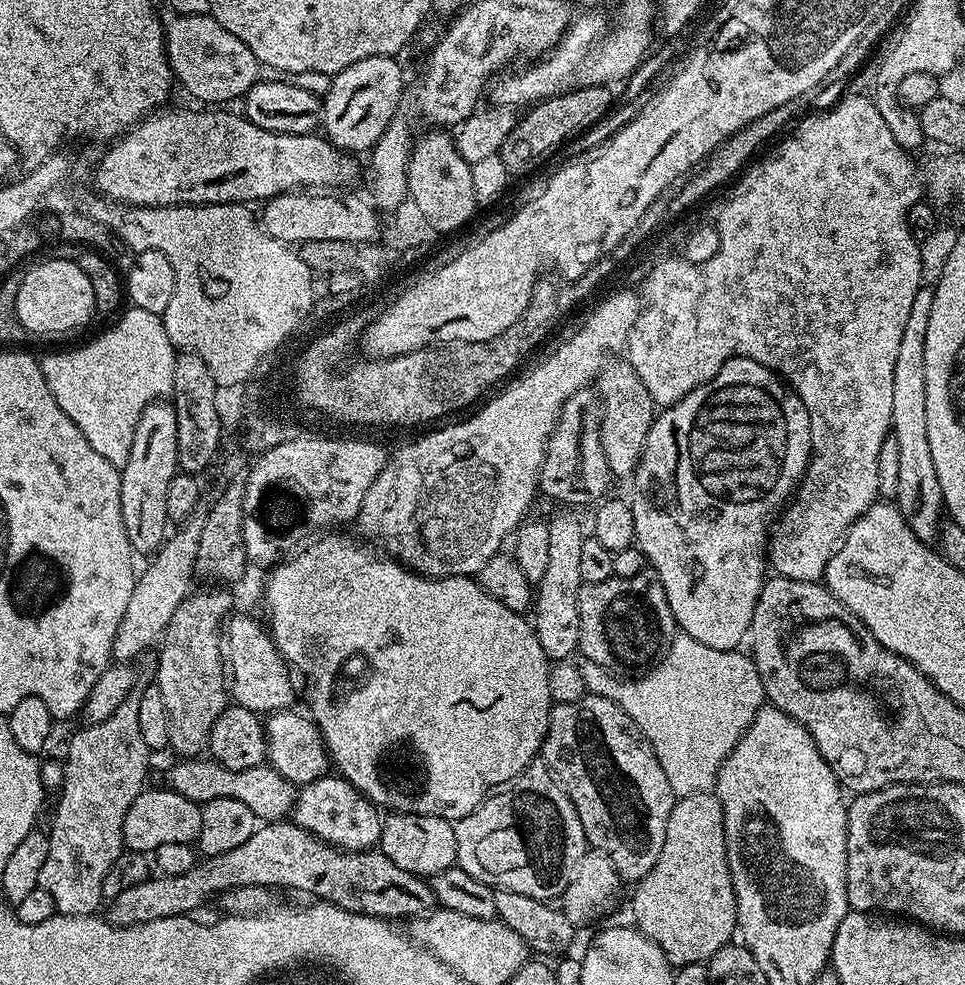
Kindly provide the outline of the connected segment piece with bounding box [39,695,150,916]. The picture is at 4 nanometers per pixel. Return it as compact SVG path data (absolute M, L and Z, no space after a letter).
M135 695L128 696L126 702L118 706L114 714L110 714L110 718L81 729L81 732L73 734L72 741L68 744L68 757L64 760L64 793L56 804L52 828L47 829L50 854L46 854L46 862L40 875L39 888L46 890L50 898L54 898L56 911L62 916L95 916L101 911L104 900L102 878L106 878L110 866L114 866L114 858L125 851L122 822L134 798L145 791L144 779L148 776L148 756L150 757L150 749L138 726L138 699Z

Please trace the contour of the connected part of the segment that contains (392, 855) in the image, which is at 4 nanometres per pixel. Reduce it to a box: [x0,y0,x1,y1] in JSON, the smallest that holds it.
[378,812,456,878]

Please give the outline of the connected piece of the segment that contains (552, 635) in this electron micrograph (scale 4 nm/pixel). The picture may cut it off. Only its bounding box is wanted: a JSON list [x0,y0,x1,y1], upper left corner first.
[534,516,586,662]

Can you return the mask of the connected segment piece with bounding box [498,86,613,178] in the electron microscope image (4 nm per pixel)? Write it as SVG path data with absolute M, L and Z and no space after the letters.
M579 86L573 87L571 90L564 90L555 96L549 96L547 99L539 101L535 106L529 107L525 116L521 115L516 121L514 130L510 130L508 137L502 142L498 155L502 158L502 166L506 166L509 177L516 176L527 177L529 174L535 173L535 168L555 150L559 144L567 142L571 136L587 133L594 124L598 123L604 116L604 111L612 104L613 89L608 86Z

